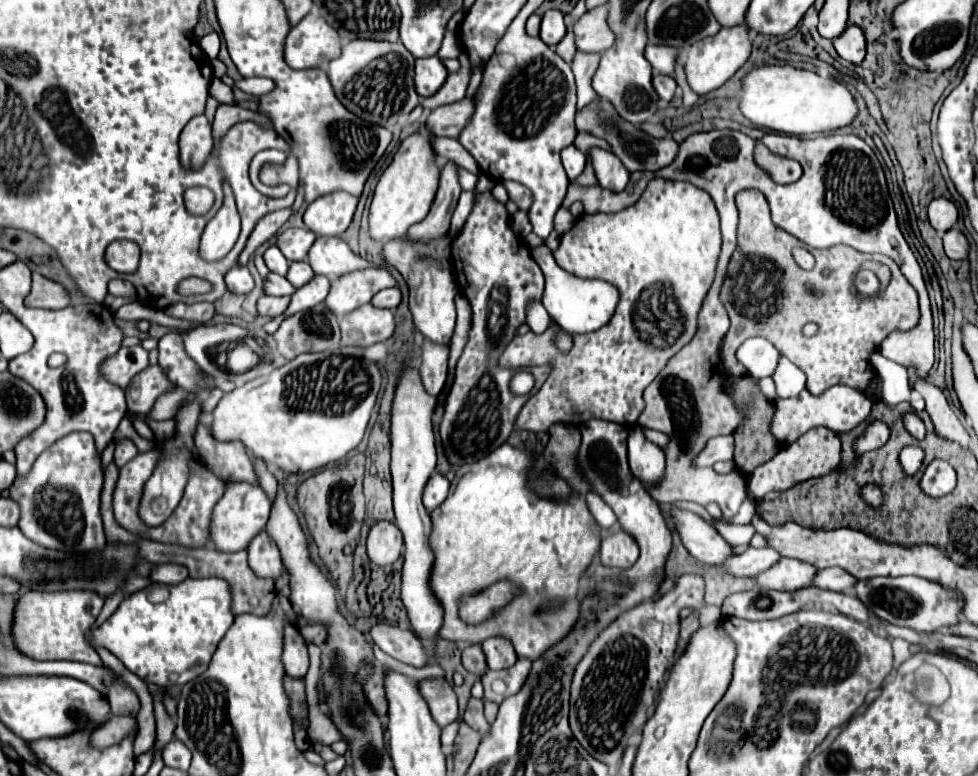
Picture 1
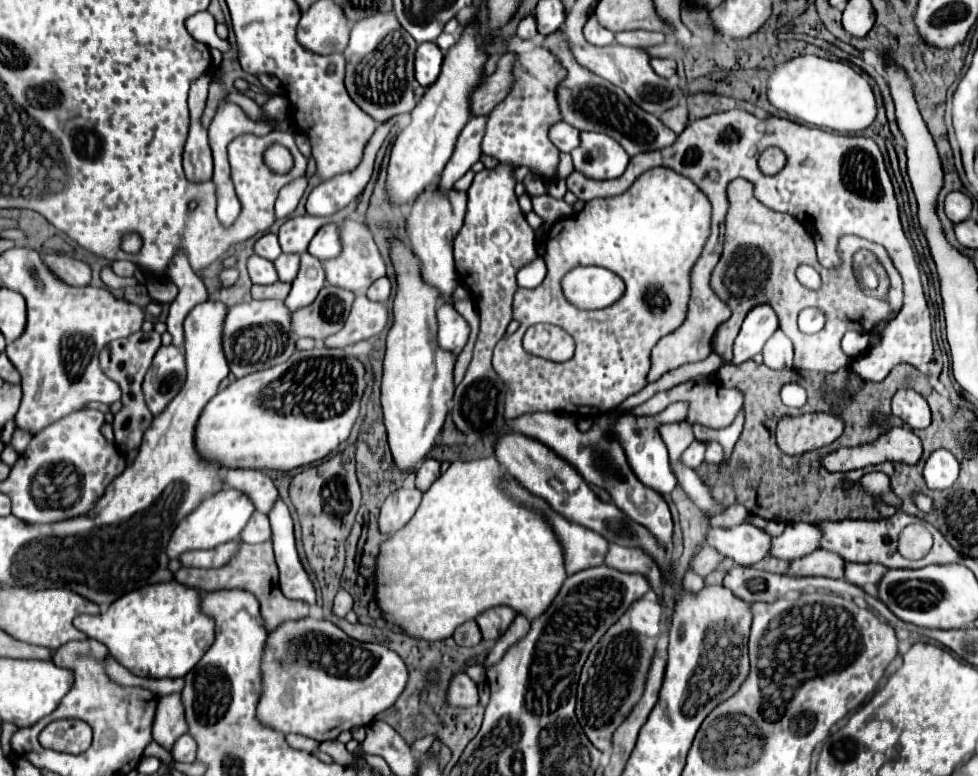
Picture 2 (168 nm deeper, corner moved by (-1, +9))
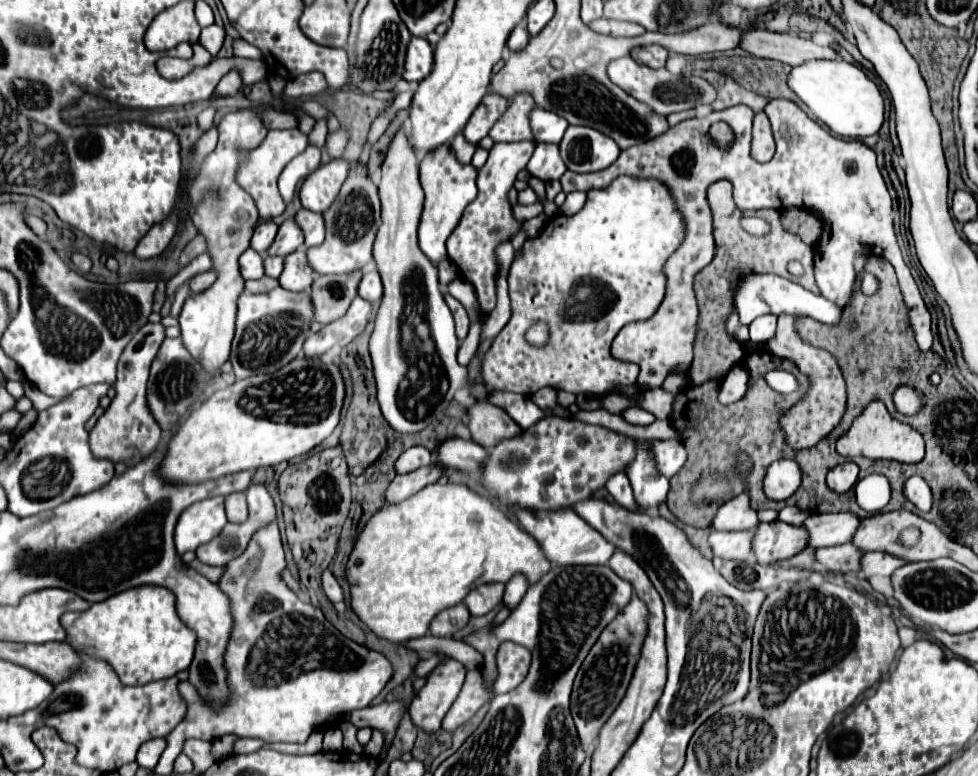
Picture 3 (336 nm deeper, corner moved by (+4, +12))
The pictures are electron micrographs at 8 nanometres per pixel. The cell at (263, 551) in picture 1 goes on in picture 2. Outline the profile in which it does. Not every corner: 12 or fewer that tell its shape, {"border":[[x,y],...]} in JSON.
{"border":[[255,511],[241,531],[245,543],[271,537],[267,515]]}

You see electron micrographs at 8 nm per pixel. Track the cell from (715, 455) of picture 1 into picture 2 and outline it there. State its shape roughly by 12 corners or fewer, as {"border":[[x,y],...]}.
{"border":[[693,441],[681,463],[693,471],[705,459],[705,445]]}

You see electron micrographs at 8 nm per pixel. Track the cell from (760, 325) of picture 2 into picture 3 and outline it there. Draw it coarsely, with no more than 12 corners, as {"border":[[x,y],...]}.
{"border":[[786,278],[740,280],[728,332],[764,314],[840,324],[842,308]]}

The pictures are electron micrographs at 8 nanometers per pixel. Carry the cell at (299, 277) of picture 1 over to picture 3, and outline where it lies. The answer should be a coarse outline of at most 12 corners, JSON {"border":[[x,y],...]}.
{"border":[[266,254],[264,270],[278,278],[284,270],[284,258]]}

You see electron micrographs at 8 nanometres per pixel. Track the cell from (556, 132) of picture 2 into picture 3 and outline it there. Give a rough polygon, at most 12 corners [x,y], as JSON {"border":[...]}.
{"border":[[532,110],[536,140],[560,144],[568,122],[548,110]]}

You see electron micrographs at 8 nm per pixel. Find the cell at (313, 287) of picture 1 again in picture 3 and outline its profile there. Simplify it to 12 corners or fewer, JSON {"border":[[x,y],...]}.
{"border":[[300,248],[286,256],[280,286],[308,292],[312,266]]}

